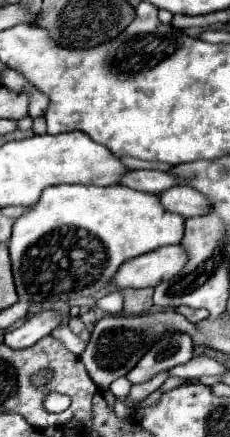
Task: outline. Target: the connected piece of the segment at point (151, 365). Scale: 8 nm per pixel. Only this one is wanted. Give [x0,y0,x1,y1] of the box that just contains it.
[128,332,192,384]

